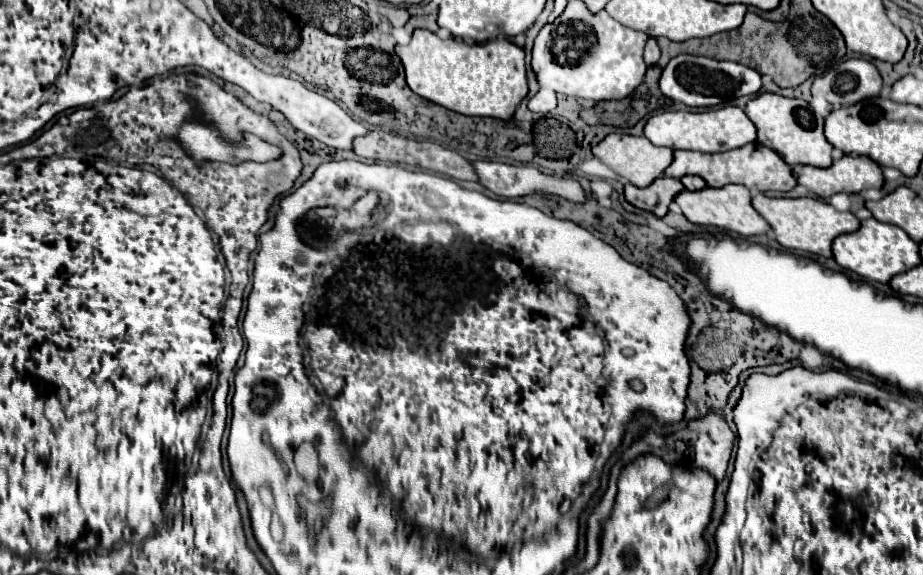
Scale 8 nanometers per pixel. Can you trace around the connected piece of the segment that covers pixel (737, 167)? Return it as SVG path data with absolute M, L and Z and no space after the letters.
M748 143L740 149L724 151L724 153L696 153L696 151L674 151L672 165L664 171L666 177L680 179L684 175L698 175L702 177L708 187L724 187L730 183L738 183L750 189L752 195L766 193L766 191L790 191L796 187L796 179L792 175L792 169L784 159L772 151L770 147L764 147L760 143Z

